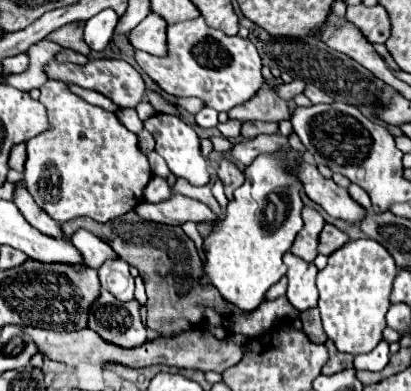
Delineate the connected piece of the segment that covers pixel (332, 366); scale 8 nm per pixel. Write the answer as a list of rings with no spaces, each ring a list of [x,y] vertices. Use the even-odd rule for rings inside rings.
[[[326,340],[326,348],[328,348],[328,352],[330,352],[330,360],[328,360],[328,364],[322,368],[322,374],[336,374],[336,372],[342,372],[342,370],[346,370],[346,368],[352,368],[352,358],[354,358],[354,356],[342,354],[340,350],[336,350],[334,342],[330,342],[330,340]]]

